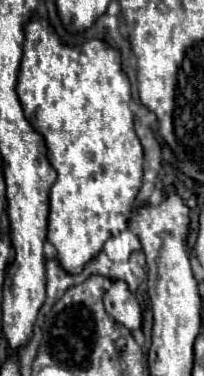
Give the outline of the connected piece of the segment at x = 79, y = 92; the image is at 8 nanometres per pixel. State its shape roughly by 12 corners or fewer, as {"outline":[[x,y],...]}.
{"outline":[[33,17],[17,83],[57,171],[47,241],[77,275],[143,175],[103,41]]}

